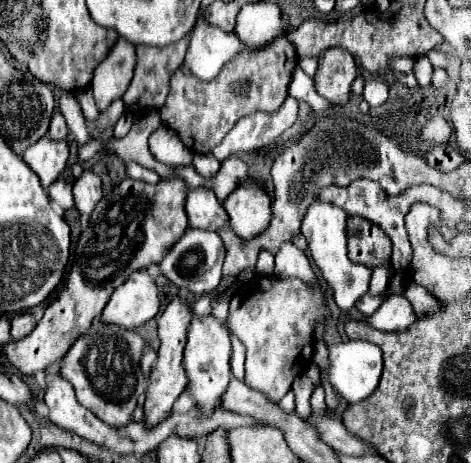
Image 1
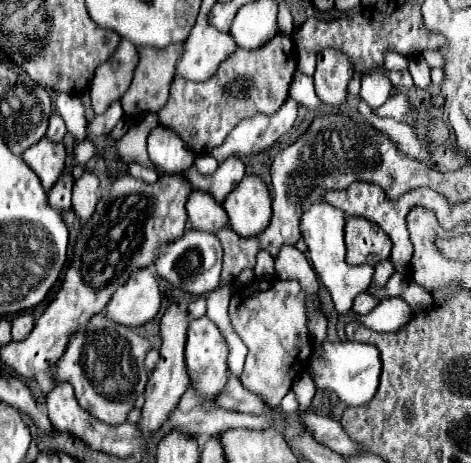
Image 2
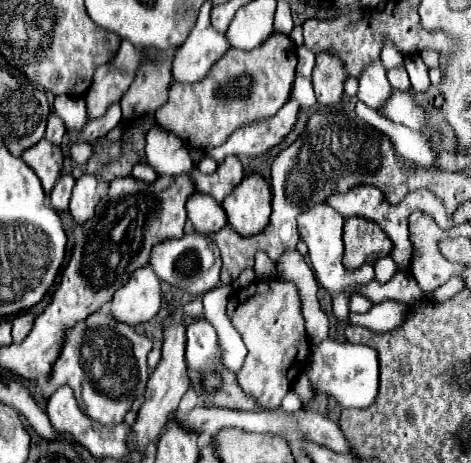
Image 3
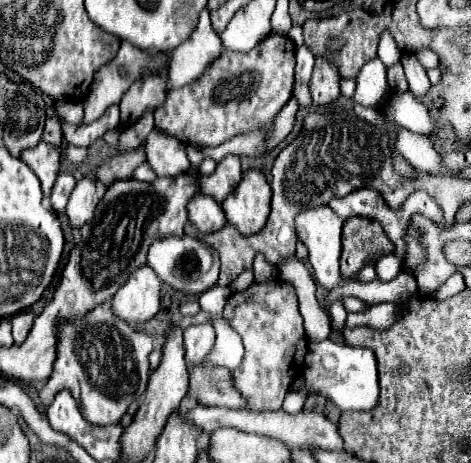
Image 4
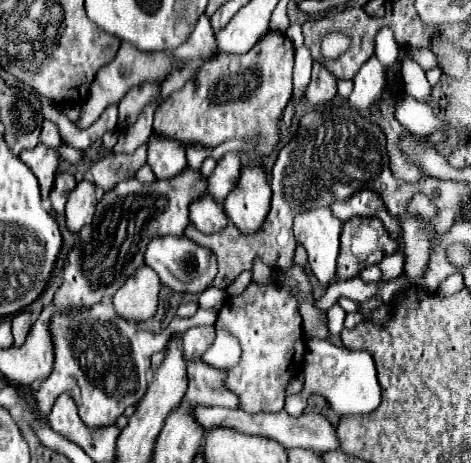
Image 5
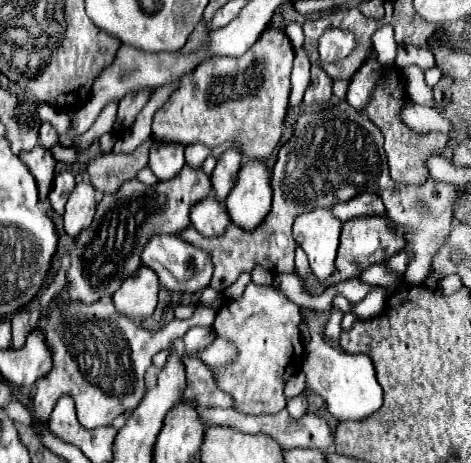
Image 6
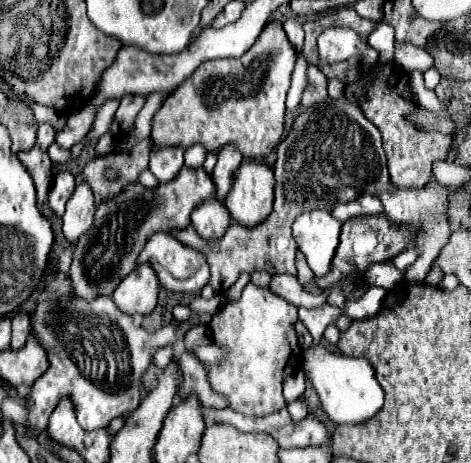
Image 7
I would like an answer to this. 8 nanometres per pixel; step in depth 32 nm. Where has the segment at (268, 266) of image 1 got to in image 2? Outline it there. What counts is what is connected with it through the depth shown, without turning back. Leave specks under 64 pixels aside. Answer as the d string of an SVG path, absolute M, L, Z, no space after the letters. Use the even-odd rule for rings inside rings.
M260 250L256 254L256 268L254 268L254 272L256 272L256 278L268 278L268 276L272 278L274 276L274 260L272 260L272 256L268 252Z

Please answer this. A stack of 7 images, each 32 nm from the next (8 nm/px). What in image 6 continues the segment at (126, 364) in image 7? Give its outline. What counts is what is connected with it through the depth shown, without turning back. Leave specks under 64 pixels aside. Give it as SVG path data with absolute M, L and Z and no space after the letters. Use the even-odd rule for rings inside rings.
M54 294L46 306L40 306L40 312L46 312L46 318L40 318L38 326L52 352L52 370L36 382L32 396L34 424L44 426L58 398L68 394L76 404L78 422L86 430L110 426L116 416L134 410L140 404L140 396L146 392L144 372L150 366L152 356L158 350L170 348L192 326L212 326L216 316L212 310L198 308L188 320L172 320L158 332L148 332L120 314L108 296L84 304L60 300L58 294Z

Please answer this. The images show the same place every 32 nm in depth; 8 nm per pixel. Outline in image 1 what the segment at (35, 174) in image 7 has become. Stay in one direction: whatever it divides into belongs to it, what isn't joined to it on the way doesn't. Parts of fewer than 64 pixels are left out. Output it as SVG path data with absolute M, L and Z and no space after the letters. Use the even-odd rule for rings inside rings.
M44 136L44 140L40 140L40 144L32 144L32 148L28 148L22 158L38 174L42 188L48 188L60 178L62 170L66 168L68 144L66 140L56 142Z

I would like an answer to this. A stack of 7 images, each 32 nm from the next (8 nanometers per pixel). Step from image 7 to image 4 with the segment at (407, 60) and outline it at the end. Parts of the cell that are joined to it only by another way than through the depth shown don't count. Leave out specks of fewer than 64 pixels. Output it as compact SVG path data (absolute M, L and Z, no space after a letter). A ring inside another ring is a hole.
M420 50L420 52L414 52L414 56L420 60L420 64L424 68L438 68L440 66L438 56L432 50Z

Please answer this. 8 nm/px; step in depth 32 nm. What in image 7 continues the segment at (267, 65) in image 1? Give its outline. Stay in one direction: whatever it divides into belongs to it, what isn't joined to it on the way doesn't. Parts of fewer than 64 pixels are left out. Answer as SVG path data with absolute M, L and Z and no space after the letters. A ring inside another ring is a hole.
M274 18L242 58L218 58L200 64L180 88L168 94L156 112L150 136L154 148L202 144L208 152L214 152L224 144L234 144L246 158L264 158L284 132L284 102L296 56L298 52L288 42L282 22Z

